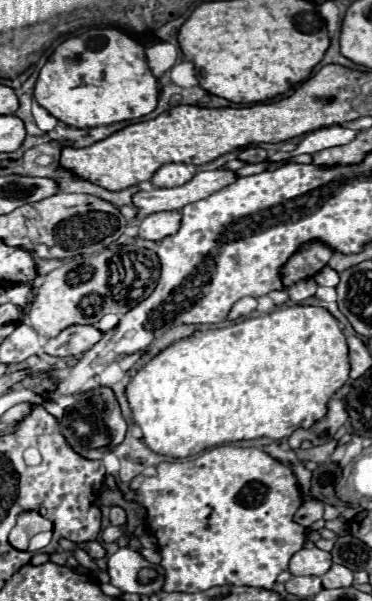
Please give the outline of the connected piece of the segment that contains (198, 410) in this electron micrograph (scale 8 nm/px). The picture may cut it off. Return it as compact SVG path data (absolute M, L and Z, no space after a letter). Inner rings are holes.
M287 306L281 310L275 310L265 316L253 316L243 322L235 322L225 328L211 328L211 330L195 330L191 336L181 338L173 344L169 344L165 350L161 350L157 356L153 356L137 374L131 378L131 382L125 388L125 396L133 414L135 424L143 432L143 442L157 454L169 456L169 458L187 458L193 454L199 454L207 448L221 446L227 442L239 442L239 440L251 440L251 438L261 438L267 436L271 440L281 440L291 436L293 430L297 428L309 428L313 422L325 416L327 412L327 400L347 382L349 378L349 360L347 360L347 342L345 336L337 324L337 320L319 306Z

